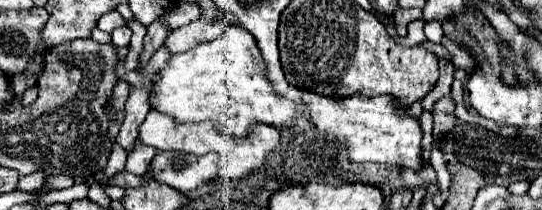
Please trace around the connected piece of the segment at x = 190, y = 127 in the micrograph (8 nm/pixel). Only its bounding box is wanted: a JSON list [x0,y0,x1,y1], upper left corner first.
[140,109,280,179]

